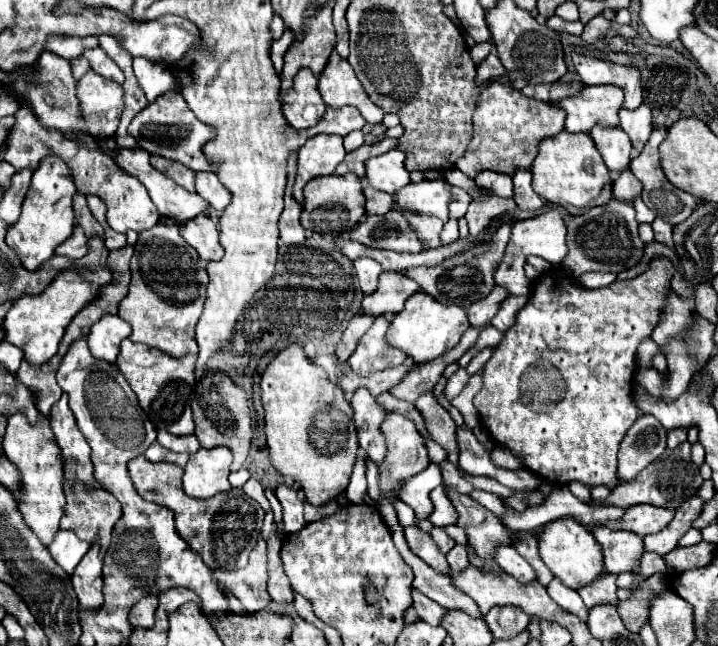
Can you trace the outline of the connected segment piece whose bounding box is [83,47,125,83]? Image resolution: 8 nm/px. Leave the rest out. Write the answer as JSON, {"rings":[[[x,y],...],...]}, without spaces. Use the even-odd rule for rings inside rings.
{"rings":[[[97,47],[97,49],[87,49],[83,55],[89,59],[91,69],[93,69],[95,73],[103,75],[105,79],[113,79],[113,81],[117,81],[117,83],[123,83],[125,77],[123,77],[123,73],[121,73],[121,69],[107,57],[107,53],[105,53],[101,47]]]}

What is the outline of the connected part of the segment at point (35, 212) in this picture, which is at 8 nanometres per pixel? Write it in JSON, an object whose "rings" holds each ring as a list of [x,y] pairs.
{"rings":[[[49,155],[33,171],[31,187],[23,201],[21,217],[17,223],[9,225],[7,239],[5,239],[7,245],[17,253],[25,269],[29,271],[39,269],[45,261],[49,261],[55,255],[55,249],[71,237],[75,227],[75,211],[71,205],[75,193],[77,193],[77,187],[73,183],[71,169],[61,157]]]}

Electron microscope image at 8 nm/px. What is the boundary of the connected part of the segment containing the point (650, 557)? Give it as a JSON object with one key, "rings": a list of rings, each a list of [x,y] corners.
{"rings":[[[643,553],[643,567],[641,567],[641,575],[647,579],[653,573],[663,573],[665,571],[665,561],[661,555],[657,553]]]}

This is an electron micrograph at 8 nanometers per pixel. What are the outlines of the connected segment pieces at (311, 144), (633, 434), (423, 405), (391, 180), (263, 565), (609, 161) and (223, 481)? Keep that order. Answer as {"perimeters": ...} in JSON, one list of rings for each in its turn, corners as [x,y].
{"perimeters":[[[[315,135],[299,149],[297,157],[297,177],[295,177],[295,201],[305,201],[303,187],[321,175],[333,175],[335,167],[343,161],[343,137],[341,135]]],[[[641,415],[621,441],[617,457],[617,479],[633,481],[641,469],[655,461],[665,451],[667,433],[653,415]]],[[[433,393],[423,395],[423,397],[419,399],[419,403],[415,403],[415,407],[423,413],[431,437],[449,453],[449,461],[453,461],[453,463],[457,465],[457,457],[459,457],[457,425],[455,425],[453,419],[449,417],[447,409],[443,409],[443,407],[437,403],[437,399],[433,397]]],[[[391,149],[389,153],[371,157],[365,163],[367,183],[373,189],[379,189],[379,191],[393,195],[397,189],[411,183],[409,171],[405,169],[403,159],[405,159],[405,153],[401,153],[399,149]]],[[[261,537],[249,555],[247,567],[227,573],[215,571],[215,581],[233,593],[249,613],[261,611],[269,604],[271,597],[267,591],[267,580],[267,543]]],[[[595,125],[595,129],[591,129],[591,139],[597,145],[597,151],[601,153],[607,169],[617,175],[623,169],[629,167],[631,161],[631,141],[629,137],[623,133],[621,127],[601,127]]],[[[225,447],[199,449],[189,457],[183,475],[183,491],[195,499],[209,499],[217,493],[229,491],[227,481],[231,453]]]]}

